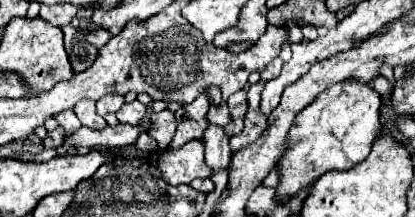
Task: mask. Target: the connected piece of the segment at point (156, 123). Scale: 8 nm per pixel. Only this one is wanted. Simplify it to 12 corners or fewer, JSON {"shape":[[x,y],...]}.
{"shape":[[170,109],[152,113],[150,137],[166,149],[176,131]]}

